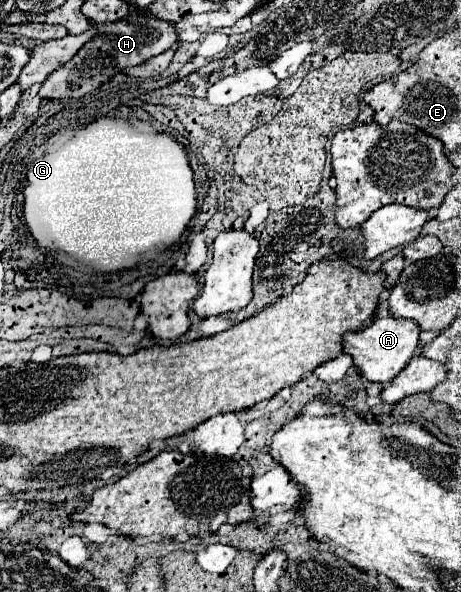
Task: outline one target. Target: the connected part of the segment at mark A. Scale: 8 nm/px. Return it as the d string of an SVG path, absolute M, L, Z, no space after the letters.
M382 317L374 319L368 327L342 335L342 351L354 359L354 367L368 379L378 383L392 381L412 359L418 345L420 327L410 319Z

